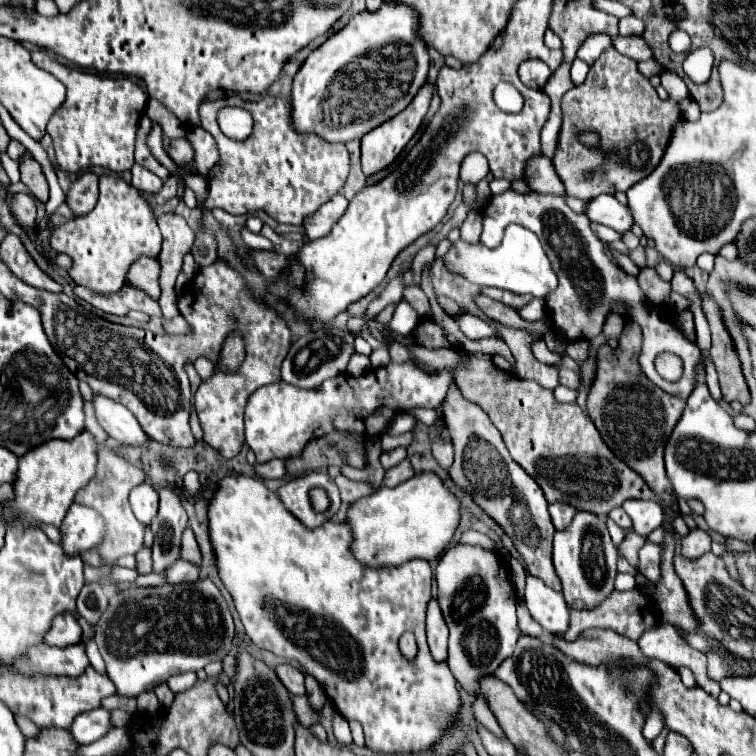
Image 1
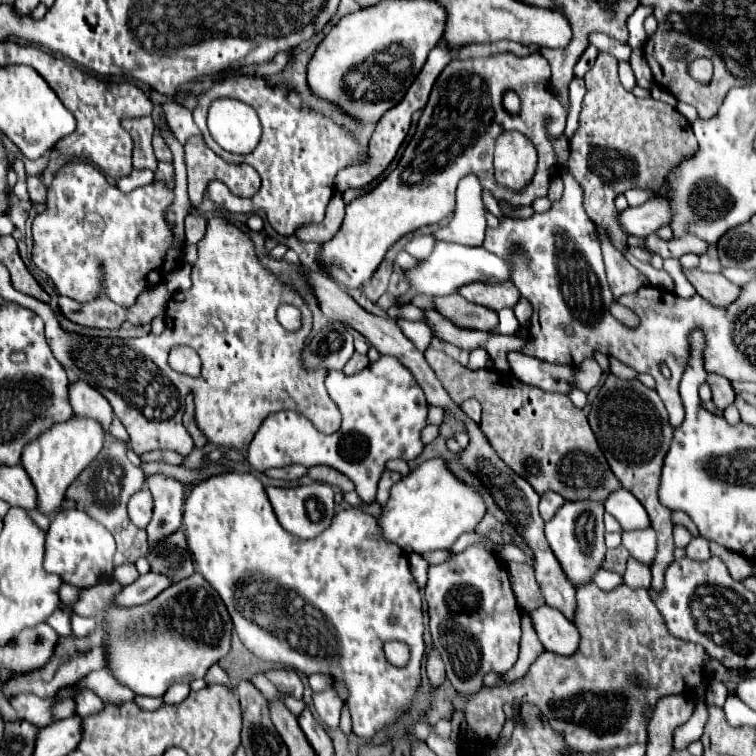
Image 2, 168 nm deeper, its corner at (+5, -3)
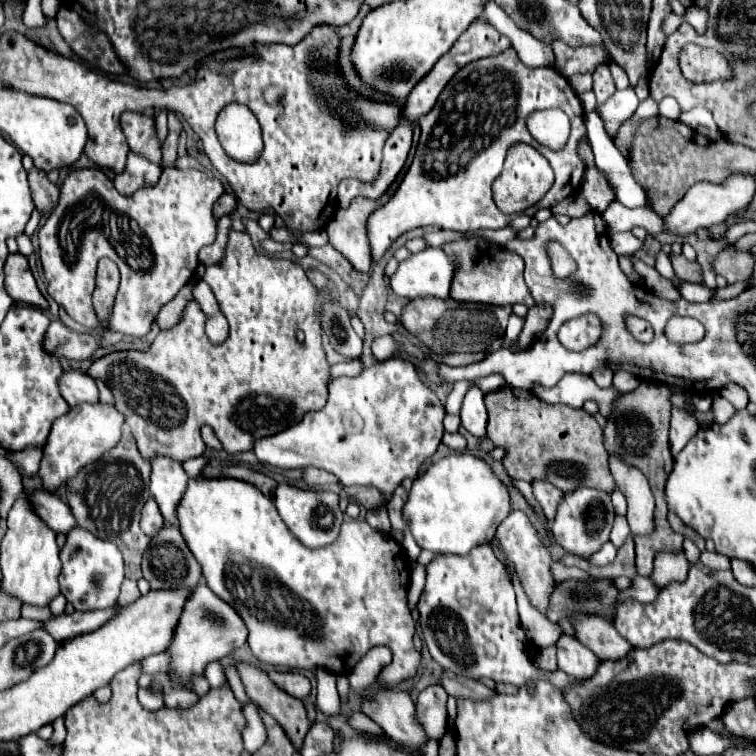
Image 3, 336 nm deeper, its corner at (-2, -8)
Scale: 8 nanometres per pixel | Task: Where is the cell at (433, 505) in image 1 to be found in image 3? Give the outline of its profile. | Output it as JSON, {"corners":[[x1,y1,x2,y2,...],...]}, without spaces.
{"corners":[[451,454,429,466,429,470,413,482,413,488,409,490,409,498,403,506,403,518,415,542,423,550,431,550,439,554,467,554,475,546,489,544,491,538,495,536,497,526,507,518,509,512,511,508,509,508,507,488,491,474,489,466,483,460,471,454]]}

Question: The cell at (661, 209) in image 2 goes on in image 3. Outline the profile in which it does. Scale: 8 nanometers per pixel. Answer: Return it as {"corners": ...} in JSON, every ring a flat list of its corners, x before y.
{"corners":[[735,174,731,178,727,178,721,184,695,184,695,188,691,188,683,200,679,200,679,204,675,204,675,208,671,208,671,212,667,216,663,216,665,222,665,234,669,236,687,236,691,232,695,232,701,226,715,226,721,224,729,214,739,212,741,208,745,208,751,198,755,194,755,182,753,176,743,176,743,174]]}

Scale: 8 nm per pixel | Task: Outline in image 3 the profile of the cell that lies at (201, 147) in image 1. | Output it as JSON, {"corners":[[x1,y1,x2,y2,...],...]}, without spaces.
{"corners":[[224,193,217,202,215,202,215,218,228,215,236,209,237,201,231,193]]}

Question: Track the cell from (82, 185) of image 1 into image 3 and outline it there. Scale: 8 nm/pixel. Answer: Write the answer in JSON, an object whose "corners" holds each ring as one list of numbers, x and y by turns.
{"corners":[[33,168,29,172,29,188,31,188,31,196,35,202,35,208,39,210,51,210,57,204,59,198,59,188,47,180,43,170]]}

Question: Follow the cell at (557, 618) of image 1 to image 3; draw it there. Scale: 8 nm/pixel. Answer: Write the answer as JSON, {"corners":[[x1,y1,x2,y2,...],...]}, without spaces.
{"corners":[[561,634,561,638,557,640,557,662,559,668,573,680,591,678,599,666,595,652,579,644,579,640,569,634]]}

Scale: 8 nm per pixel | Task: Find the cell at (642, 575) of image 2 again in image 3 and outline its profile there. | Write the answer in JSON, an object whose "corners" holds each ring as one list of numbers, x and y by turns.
{"corners":[[683,552,679,554,661,554,659,562,655,562,655,568,651,572,651,580,655,582,657,588,667,586,669,582,677,582,677,580,685,580,689,572,689,564]]}

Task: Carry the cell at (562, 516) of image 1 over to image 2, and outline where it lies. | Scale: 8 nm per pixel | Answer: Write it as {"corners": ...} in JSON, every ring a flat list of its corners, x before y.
{"corners":[[546,491,540,495,540,515,542,519,552,519,554,511,560,507,560,503,564,503,564,499,560,495,556,495,554,491]]}

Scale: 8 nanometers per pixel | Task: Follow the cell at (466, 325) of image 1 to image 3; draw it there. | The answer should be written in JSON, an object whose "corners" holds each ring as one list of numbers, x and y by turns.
{"corners":[[571,372,567,376,563,376,563,380,559,380,555,386,551,388,543,388,541,384,535,384,535,388,531,388,541,400,545,402,561,402,561,404,569,404,573,408,583,406,585,400,595,400,599,402,599,412,607,418,611,412,611,404,613,400,619,396,619,392,615,388,599,388,591,376,583,376,579,372]]}

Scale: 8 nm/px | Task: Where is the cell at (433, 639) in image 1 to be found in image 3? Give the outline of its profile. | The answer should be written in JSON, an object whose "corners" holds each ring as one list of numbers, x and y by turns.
{"corners":[[427,686,417,700,417,718,425,726,425,732,433,740,441,740,447,732,447,692,443,686]]}

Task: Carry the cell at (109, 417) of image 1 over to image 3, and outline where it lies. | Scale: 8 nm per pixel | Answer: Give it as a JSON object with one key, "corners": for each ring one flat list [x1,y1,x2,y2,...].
{"corners":[[79,370,65,372,59,380,59,388,61,388,61,396,67,400,67,404,71,408,75,408,79,404,85,404,85,402,89,402,89,404,99,402,97,384,85,372,79,372]]}

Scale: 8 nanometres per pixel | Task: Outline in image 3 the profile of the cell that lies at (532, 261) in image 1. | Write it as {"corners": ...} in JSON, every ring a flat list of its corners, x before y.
{"corners":[[427,248,399,264,397,272,389,278,391,288,395,294,411,300,425,296,449,300,455,266,457,260,441,248]]}

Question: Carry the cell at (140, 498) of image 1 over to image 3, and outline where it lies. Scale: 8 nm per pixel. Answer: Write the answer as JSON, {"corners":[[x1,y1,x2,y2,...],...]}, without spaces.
{"corners":[[149,498,141,510,141,530,147,536,155,536,163,528,163,516,153,498]]}

